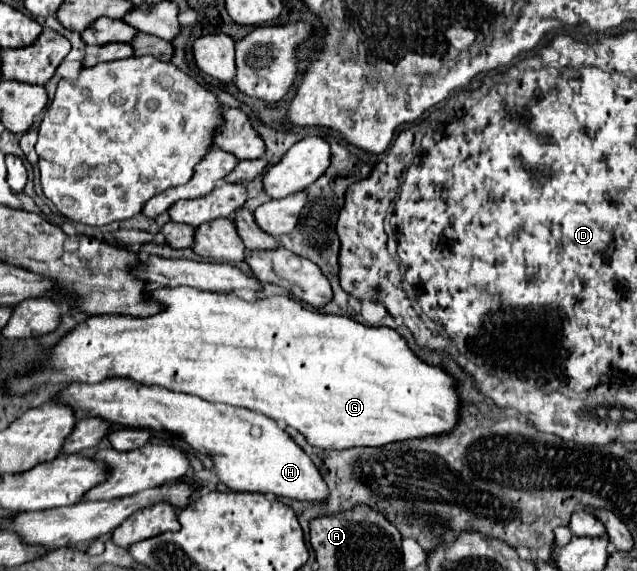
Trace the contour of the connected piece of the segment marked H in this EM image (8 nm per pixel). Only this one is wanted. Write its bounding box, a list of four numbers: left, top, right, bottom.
[59,378,327,500]

